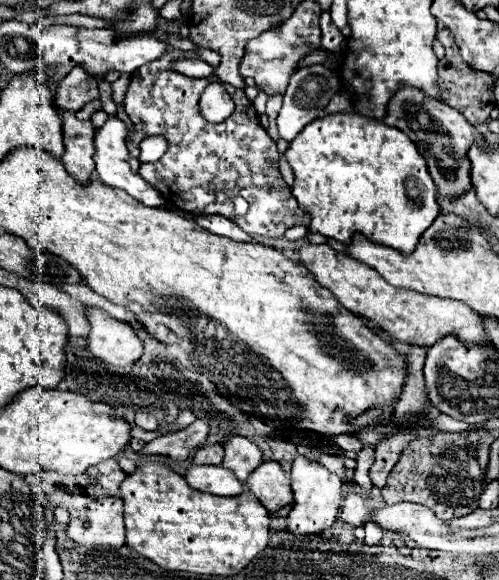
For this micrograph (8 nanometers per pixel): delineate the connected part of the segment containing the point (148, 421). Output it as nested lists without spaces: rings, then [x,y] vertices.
[[[138,412],[134,416],[134,424],[140,426],[140,428],[144,428],[144,430],[156,430],[156,426],[158,426],[158,422],[156,422],[154,416],[148,416],[148,414],[142,414],[142,412]]]

